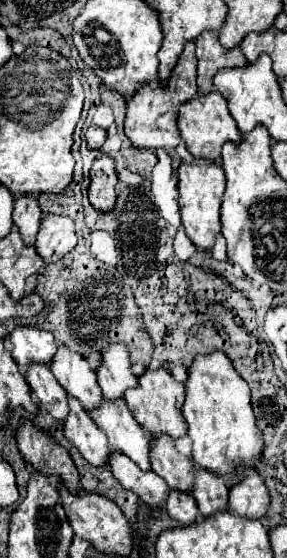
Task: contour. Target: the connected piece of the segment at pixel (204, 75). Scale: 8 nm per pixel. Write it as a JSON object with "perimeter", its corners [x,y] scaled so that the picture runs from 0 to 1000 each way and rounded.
{"perimeter":[[[704,59],[683,73],[683,106],[690,106],[690,156],[697,167],[739,167],[746,163],[746,131],[774,120],[843,120],[864,116],[857,102],[843,99],[836,88],[787,91],[753,59]]]}

